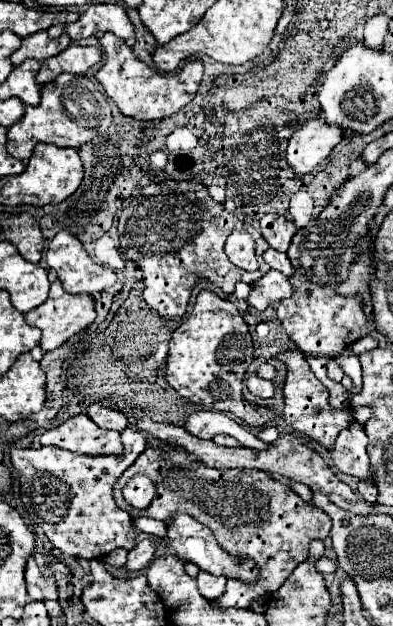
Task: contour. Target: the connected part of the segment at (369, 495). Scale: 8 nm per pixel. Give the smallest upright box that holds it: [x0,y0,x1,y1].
[357,481,377,503]

